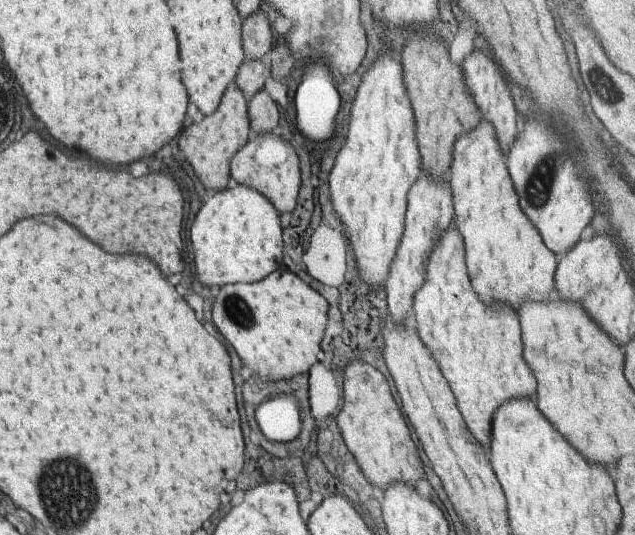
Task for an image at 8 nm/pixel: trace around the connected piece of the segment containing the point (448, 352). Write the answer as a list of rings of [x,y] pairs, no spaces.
[[[455,221],[452,226],[436,241],[434,250],[431,252],[429,265],[427,266],[426,279],[421,286],[421,289],[414,295],[413,300],[413,322],[415,325],[416,332],[421,338],[421,341],[425,344],[428,352],[435,358],[438,363],[439,369],[443,374],[443,377],[447,380],[463,419],[465,420],[466,426],[469,431],[473,434],[473,437],[486,449],[487,457],[490,459],[490,439],[492,432],[492,421],[494,418],[494,411],[503,403],[515,398],[527,398],[528,400],[535,400],[536,397],[536,377],[534,373],[529,369],[525,358],[523,357],[523,342],[522,342],[522,331],[520,328],[520,319],[517,311],[513,310],[510,306],[499,306],[494,304],[488,306],[479,296],[475,293],[472,288],[469,274],[465,263],[465,252],[463,245],[462,235],[456,228]]]

